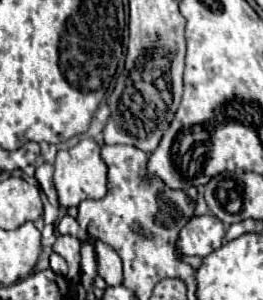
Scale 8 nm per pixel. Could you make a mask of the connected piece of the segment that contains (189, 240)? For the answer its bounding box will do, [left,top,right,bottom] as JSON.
[176,214,226,258]

